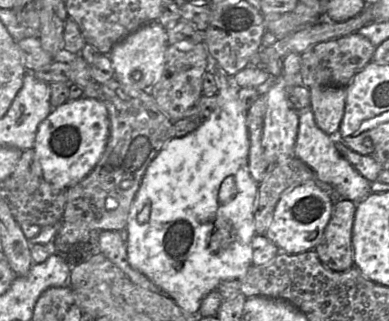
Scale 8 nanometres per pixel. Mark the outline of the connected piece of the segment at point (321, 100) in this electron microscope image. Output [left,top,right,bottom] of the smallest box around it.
[310,86,346,136]

